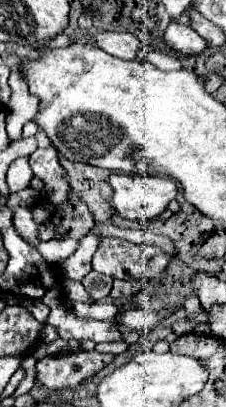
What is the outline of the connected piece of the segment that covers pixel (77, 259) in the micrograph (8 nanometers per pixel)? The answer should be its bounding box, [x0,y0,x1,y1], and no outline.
[61,236,101,280]

